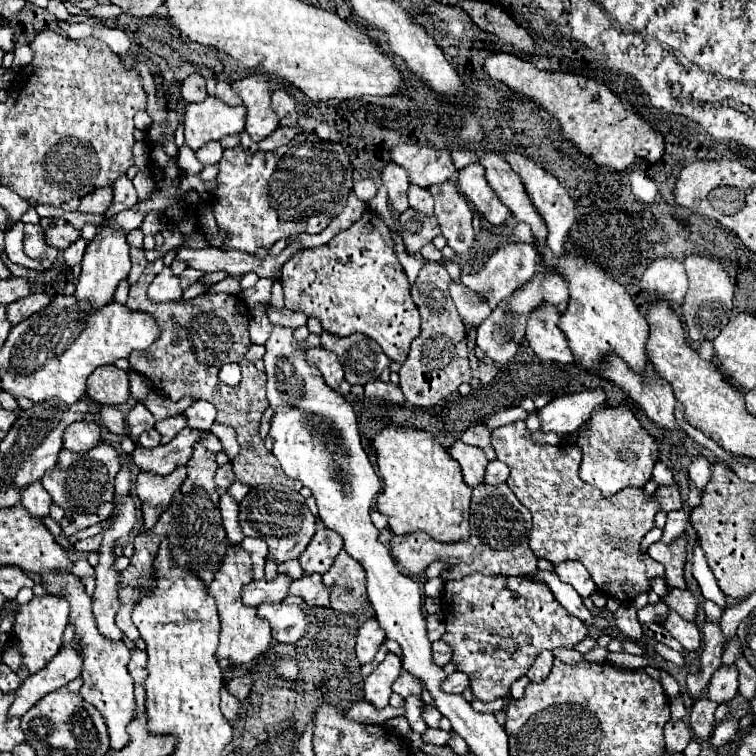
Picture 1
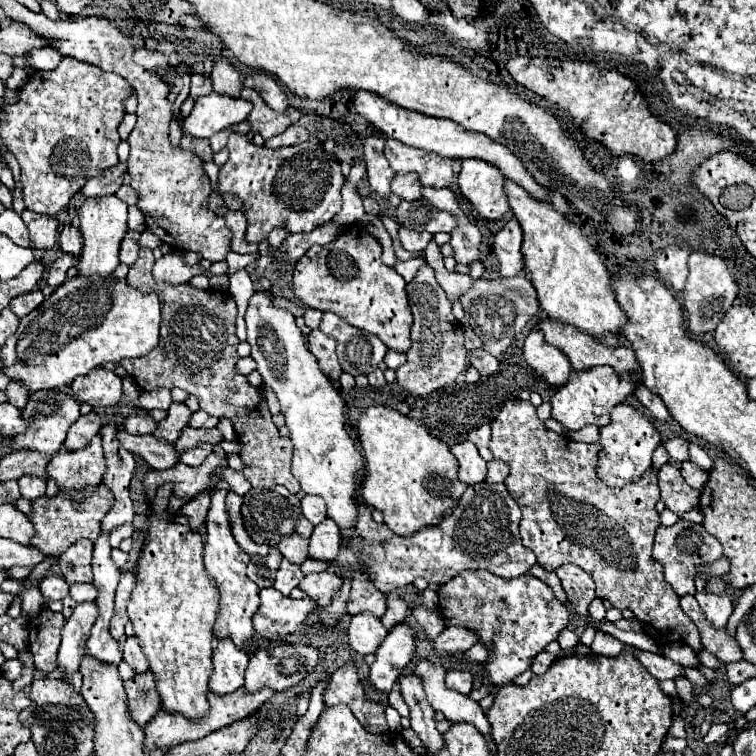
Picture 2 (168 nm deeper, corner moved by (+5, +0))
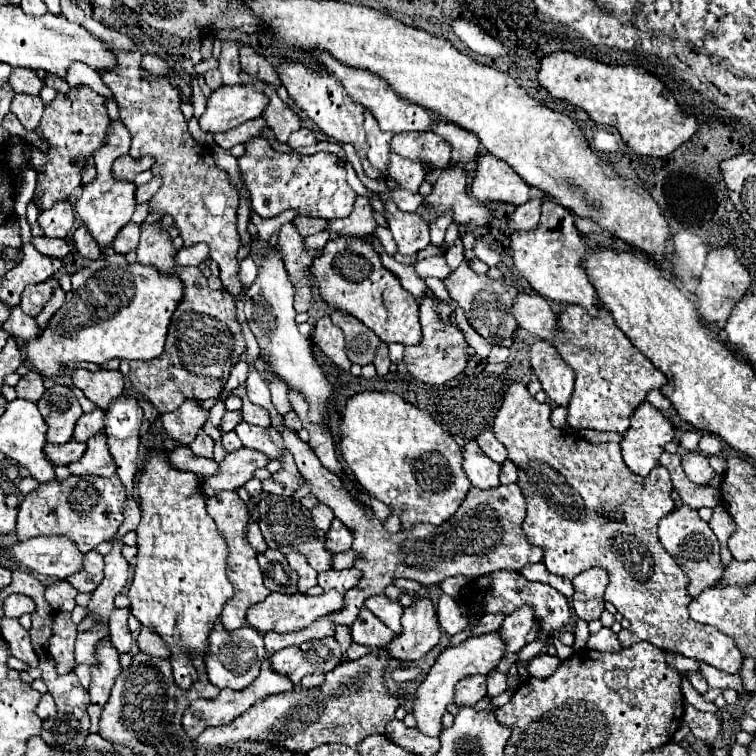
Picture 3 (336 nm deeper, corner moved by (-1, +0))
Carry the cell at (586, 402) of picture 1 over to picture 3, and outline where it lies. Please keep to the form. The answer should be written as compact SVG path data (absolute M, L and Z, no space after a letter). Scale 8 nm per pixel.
M568 306L560 314L560 326L564 328L564 334L554 340L554 346L576 374L576 386L568 404L568 424L576 430L592 428L592 430L614 430L624 434L630 426L630 414L636 410L640 402L644 402L646 394L652 388L660 388L666 384L666 376L658 368L654 368L650 360L626 338L626 334L614 324L614 318L606 308L602 308L598 316L590 316L580 306Z

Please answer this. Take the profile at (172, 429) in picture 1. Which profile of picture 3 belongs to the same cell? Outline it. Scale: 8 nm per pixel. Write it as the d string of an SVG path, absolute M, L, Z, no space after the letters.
M186 400L174 412L162 414L160 420L162 420L162 426L164 426L166 434L172 440L188 446L194 440L196 432L208 420L208 412L202 410L198 404L194 404L192 400Z

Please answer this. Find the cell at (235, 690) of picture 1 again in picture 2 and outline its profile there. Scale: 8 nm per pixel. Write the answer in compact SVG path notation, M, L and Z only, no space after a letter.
M284 644L284 646L274 646L274 648L262 648L248 662L244 688L258 690L258 688L270 686L270 688L276 688L276 692L282 692L286 688L296 686L300 680L312 674L314 668L318 666L318 660L320 660L318 648L312 648L306 644Z

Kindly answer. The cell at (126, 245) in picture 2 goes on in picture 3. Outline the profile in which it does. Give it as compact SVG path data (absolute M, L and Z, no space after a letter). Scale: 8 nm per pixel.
M130 222L130 224L126 224L120 230L120 234L116 236L116 240L112 242L112 248L118 254L128 254L130 250L136 250L138 242L140 242L140 226L134 224L134 222Z

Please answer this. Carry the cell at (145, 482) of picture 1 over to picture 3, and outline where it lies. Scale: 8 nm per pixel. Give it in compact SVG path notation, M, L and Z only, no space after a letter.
M250 448L228 452L224 460L218 464L218 474L202 478L198 488L204 498L210 498L222 490L236 490L252 478L256 468L264 468L266 462L268 458L262 452L256 452Z

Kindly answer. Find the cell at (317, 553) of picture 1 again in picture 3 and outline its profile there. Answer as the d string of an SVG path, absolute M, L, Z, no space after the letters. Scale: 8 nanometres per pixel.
M334 520L328 534L326 534L326 548L330 554L338 554L338 552L344 552L344 550L350 550L352 546L352 534L350 530L340 524L340 520Z

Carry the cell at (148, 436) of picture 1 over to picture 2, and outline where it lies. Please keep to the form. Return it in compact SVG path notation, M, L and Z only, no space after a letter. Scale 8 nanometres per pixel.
M140 410L140 412L132 412L132 414L126 418L124 428L126 428L126 432L130 432L130 434L152 434L154 428L156 428L156 422L154 422L144 410Z

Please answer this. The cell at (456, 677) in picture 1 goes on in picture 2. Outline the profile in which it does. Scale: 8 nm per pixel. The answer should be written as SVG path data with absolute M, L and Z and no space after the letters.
M450 670L446 674L446 686L450 690L456 690L460 694L470 694L472 692L472 678L468 670Z

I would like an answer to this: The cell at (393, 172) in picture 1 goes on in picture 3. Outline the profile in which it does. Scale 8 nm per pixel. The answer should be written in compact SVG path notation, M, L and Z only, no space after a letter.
M364 110L364 130L366 130L366 138L368 138L368 160L370 164L382 174L382 178L386 178L388 174L388 162L390 162L390 140L392 140L392 134L390 132L382 132L376 124L376 118Z

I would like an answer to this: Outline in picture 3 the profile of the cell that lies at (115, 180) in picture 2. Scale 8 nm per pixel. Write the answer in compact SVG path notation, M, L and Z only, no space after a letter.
M120 156L114 160L112 164L112 174L118 180L126 180L126 182L134 182L134 178L144 172L150 170L154 158L152 156L144 156L144 158L132 158L132 156Z

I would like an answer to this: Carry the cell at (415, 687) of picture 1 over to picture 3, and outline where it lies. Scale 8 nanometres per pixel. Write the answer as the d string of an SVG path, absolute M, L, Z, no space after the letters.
M482 634L482 636L470 636L458 646L446 648L426 674L424 682L418 684L414 700L412 700L412 714L416 718L416 728L426 736L440 736L442 732L442 716L448 712L448 706L454 704L454 688L456 684L472 674L490 674L492 668L502 660L504 642L500 636L494 634Z

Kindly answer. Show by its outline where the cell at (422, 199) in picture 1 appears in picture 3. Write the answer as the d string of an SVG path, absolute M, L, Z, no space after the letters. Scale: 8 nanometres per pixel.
M392 154L390 158L390 164L388 164L388 176L400 186L400 188L406 188L410 190L412 194L418 194L420 190L420 184L424 182L426 178L426 172L420 164L416 162L410 162L406 158L400 158L396 154Z

